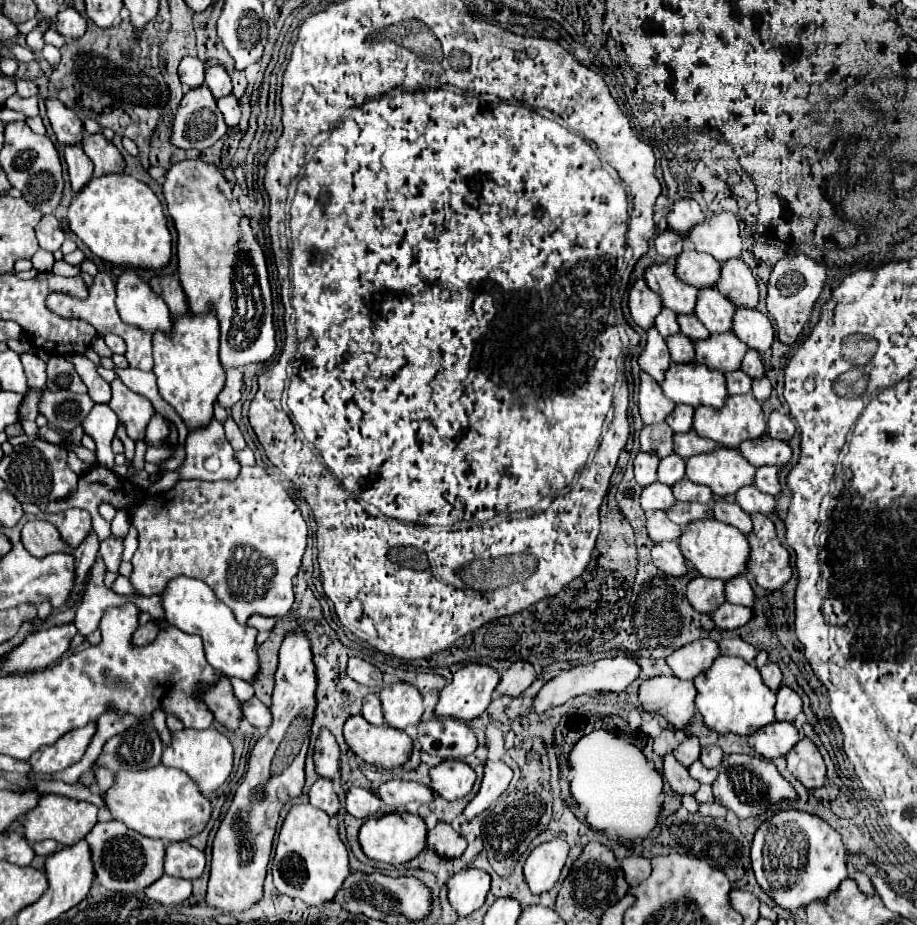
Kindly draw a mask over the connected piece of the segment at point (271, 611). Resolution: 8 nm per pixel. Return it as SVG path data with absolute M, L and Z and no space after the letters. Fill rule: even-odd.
M102 465L90 467L88 473L84 473L78 479L78 489L64 499L52 501L46 511L60 513L66 509L84 509L92 515L92 527L98 533L100 539L110 535L110 523L104 521L98 513L98 505L106 501L114 507L124 507L132 515L132 525L138 529L140 545L136 555L132 557L132 573L130 583L138 595L150 597L160 595L164 585L174 577L192 577L200 579L206 585L210 585L220 601L224 601L234 617L240 623L246 623L246 619L252 613L268 615L268 617L284 617L292 603L294 603L294 591L292 591L292 577L300 569L300 561L306 549L306 523L302 519L302 513L298 505L292 501L288 491L272 479L262 467L242 467L240 475L236 479L220 479L220 481L178 481L176 487L172 487L166 493L160 493L156 497L146 497L144 491L136 489L132 483L124 481L110 473Z

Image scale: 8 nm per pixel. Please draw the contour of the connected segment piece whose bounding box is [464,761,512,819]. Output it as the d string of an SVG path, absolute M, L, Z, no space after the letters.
M486 761L480 791L468 803L468 807L464 809L464 817L472 819L478 813L482 813L484 809L488 809L490 803L494 803L506 791L510 781L512 781L512 769L506 763L502 763L502 761Z

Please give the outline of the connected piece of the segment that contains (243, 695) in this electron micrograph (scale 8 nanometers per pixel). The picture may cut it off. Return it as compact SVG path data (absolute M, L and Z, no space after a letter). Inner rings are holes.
M232 677L230 681L232 681L232 687L234 687L234 695L236 695L240 701L248 701L248 699L254 695L254 687L252 687L248 681L236 679L236 677Z

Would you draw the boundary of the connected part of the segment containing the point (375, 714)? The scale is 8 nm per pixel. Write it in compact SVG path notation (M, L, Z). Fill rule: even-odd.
M376 695L364 697L364 703L362 703L362 717L364 717L368 723L372 723L372 725L382 725L382 723L384 723L380 699L378 699Z

